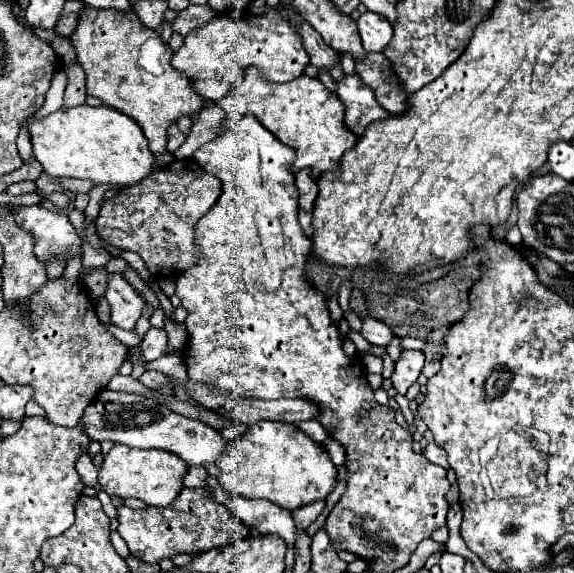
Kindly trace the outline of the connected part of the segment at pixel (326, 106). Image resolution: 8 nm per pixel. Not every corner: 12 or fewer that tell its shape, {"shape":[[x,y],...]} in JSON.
{"shape":[[256,68],[216,104],[222,128],[250,112],[296,150],[292,172],[338,172],[358,136],[344,104],[306,74]]}

